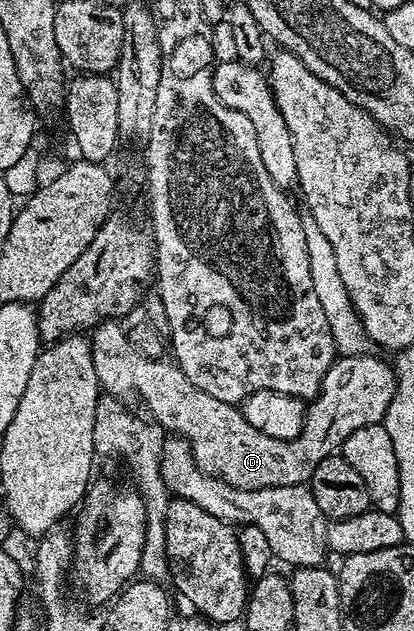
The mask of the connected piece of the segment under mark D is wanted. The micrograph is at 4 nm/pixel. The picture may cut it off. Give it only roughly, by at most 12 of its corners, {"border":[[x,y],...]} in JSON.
{"border":[[114,319],[89,334],[99,386],[174,417],[203,473],[237,489],[306,485],[380,425],[393,368],[339,356],[291,441],[146,358]]}

